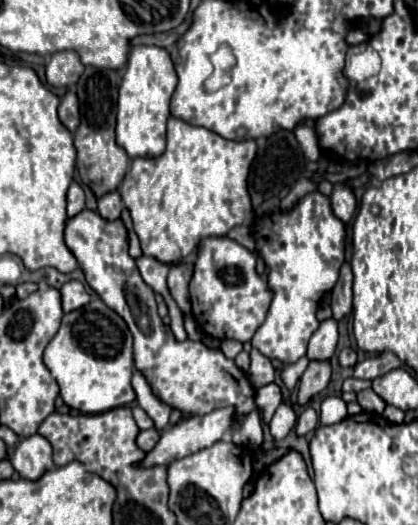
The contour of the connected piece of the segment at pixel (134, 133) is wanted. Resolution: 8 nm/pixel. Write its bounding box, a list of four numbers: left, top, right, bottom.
[117,45,175,159]

